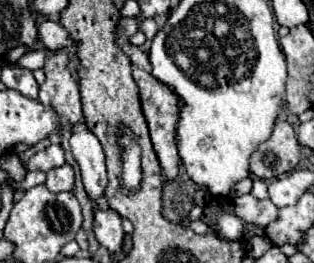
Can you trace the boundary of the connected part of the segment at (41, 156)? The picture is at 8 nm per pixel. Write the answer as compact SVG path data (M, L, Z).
M56 143L56 145L50 145L48 149L38 151L36 155L32 155L30 161L28 161L28 171L50 171L50 169L62 167L64 163L66 163L64 151Z

